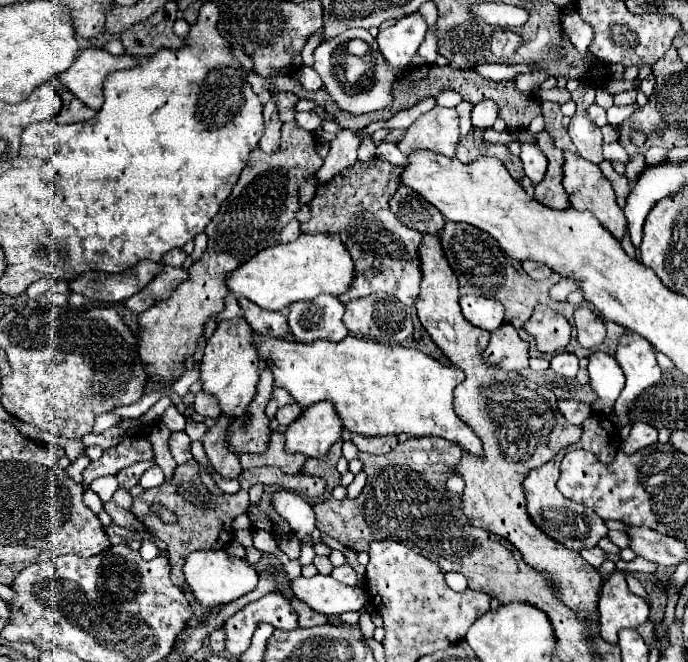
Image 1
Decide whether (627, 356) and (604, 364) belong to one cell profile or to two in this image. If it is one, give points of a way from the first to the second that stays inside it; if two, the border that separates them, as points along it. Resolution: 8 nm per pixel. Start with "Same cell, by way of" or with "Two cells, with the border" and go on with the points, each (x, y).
Two cells, with the border (611, 407), (615, 405), (625, 386), (624, 371), (620, 368), (614, 356)

